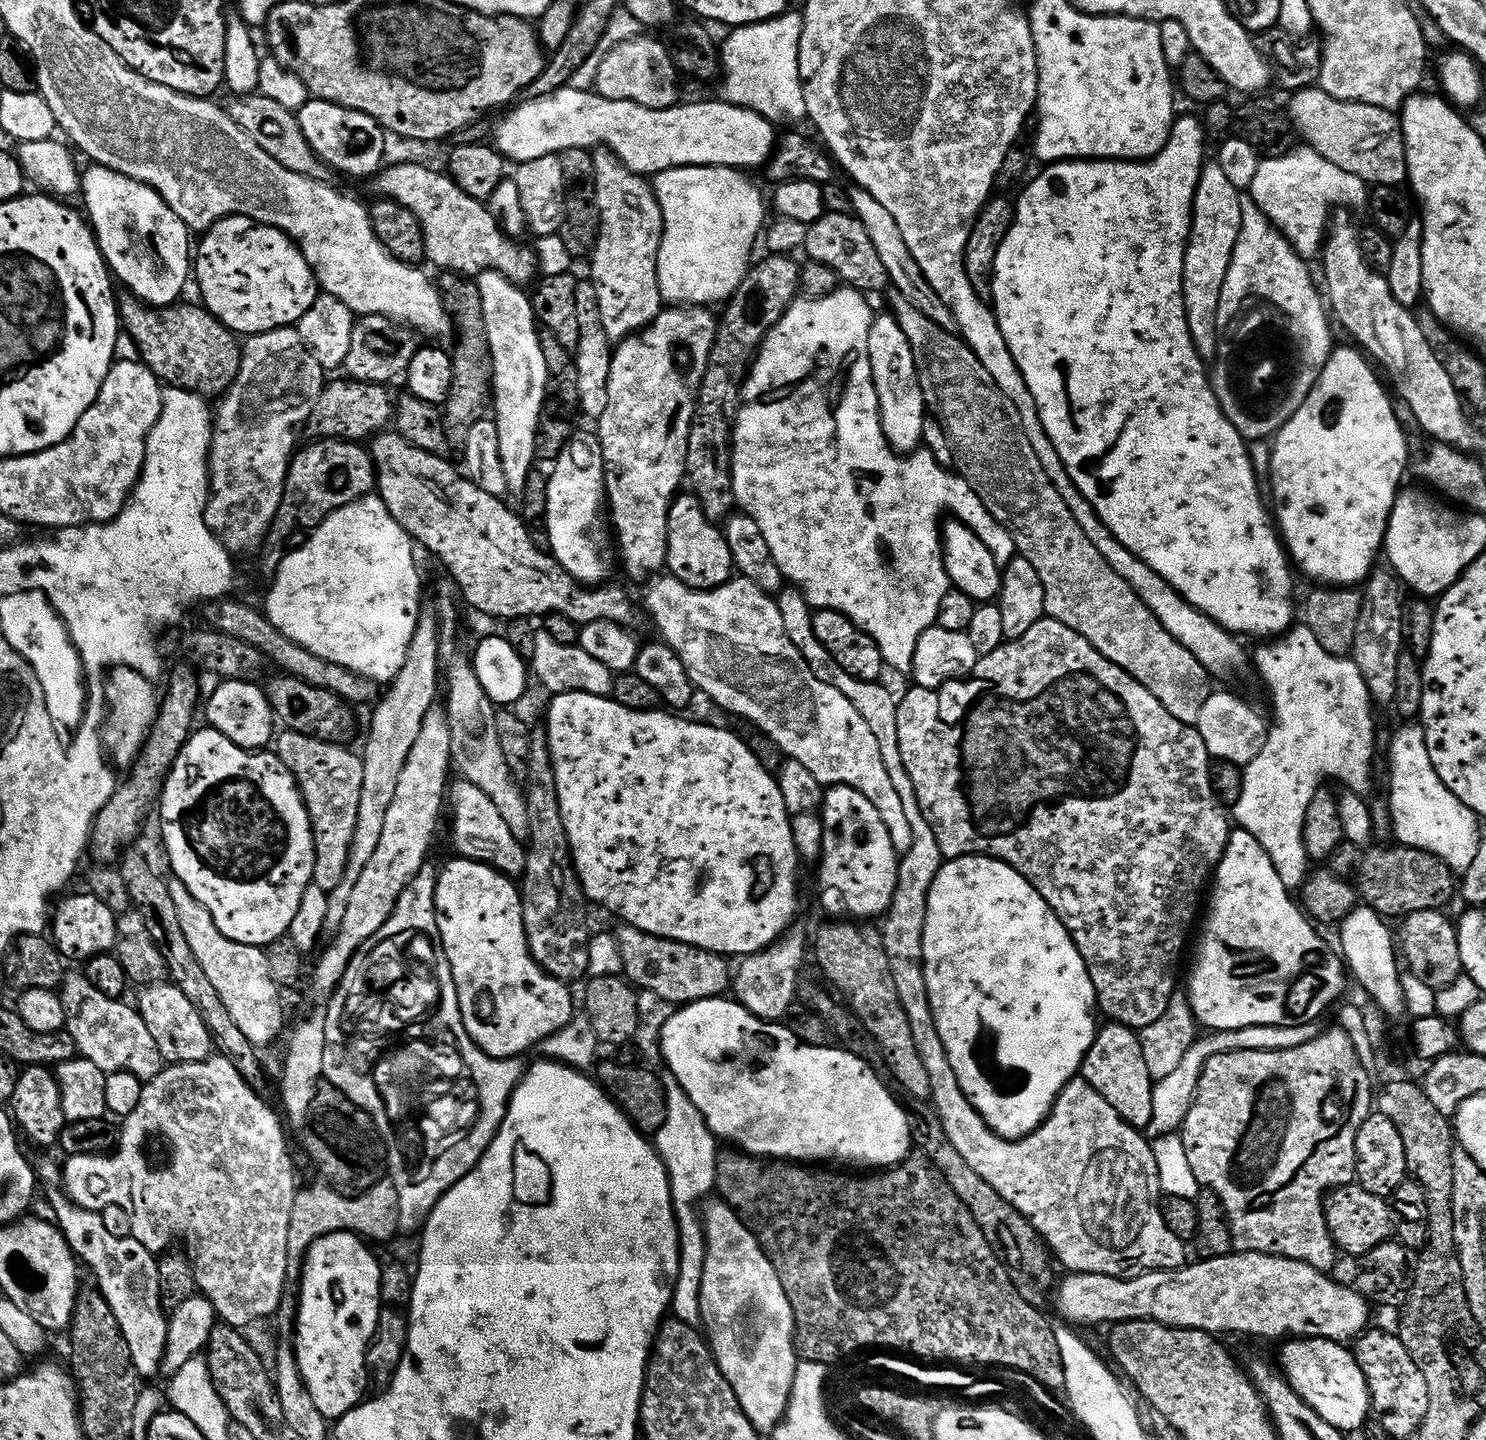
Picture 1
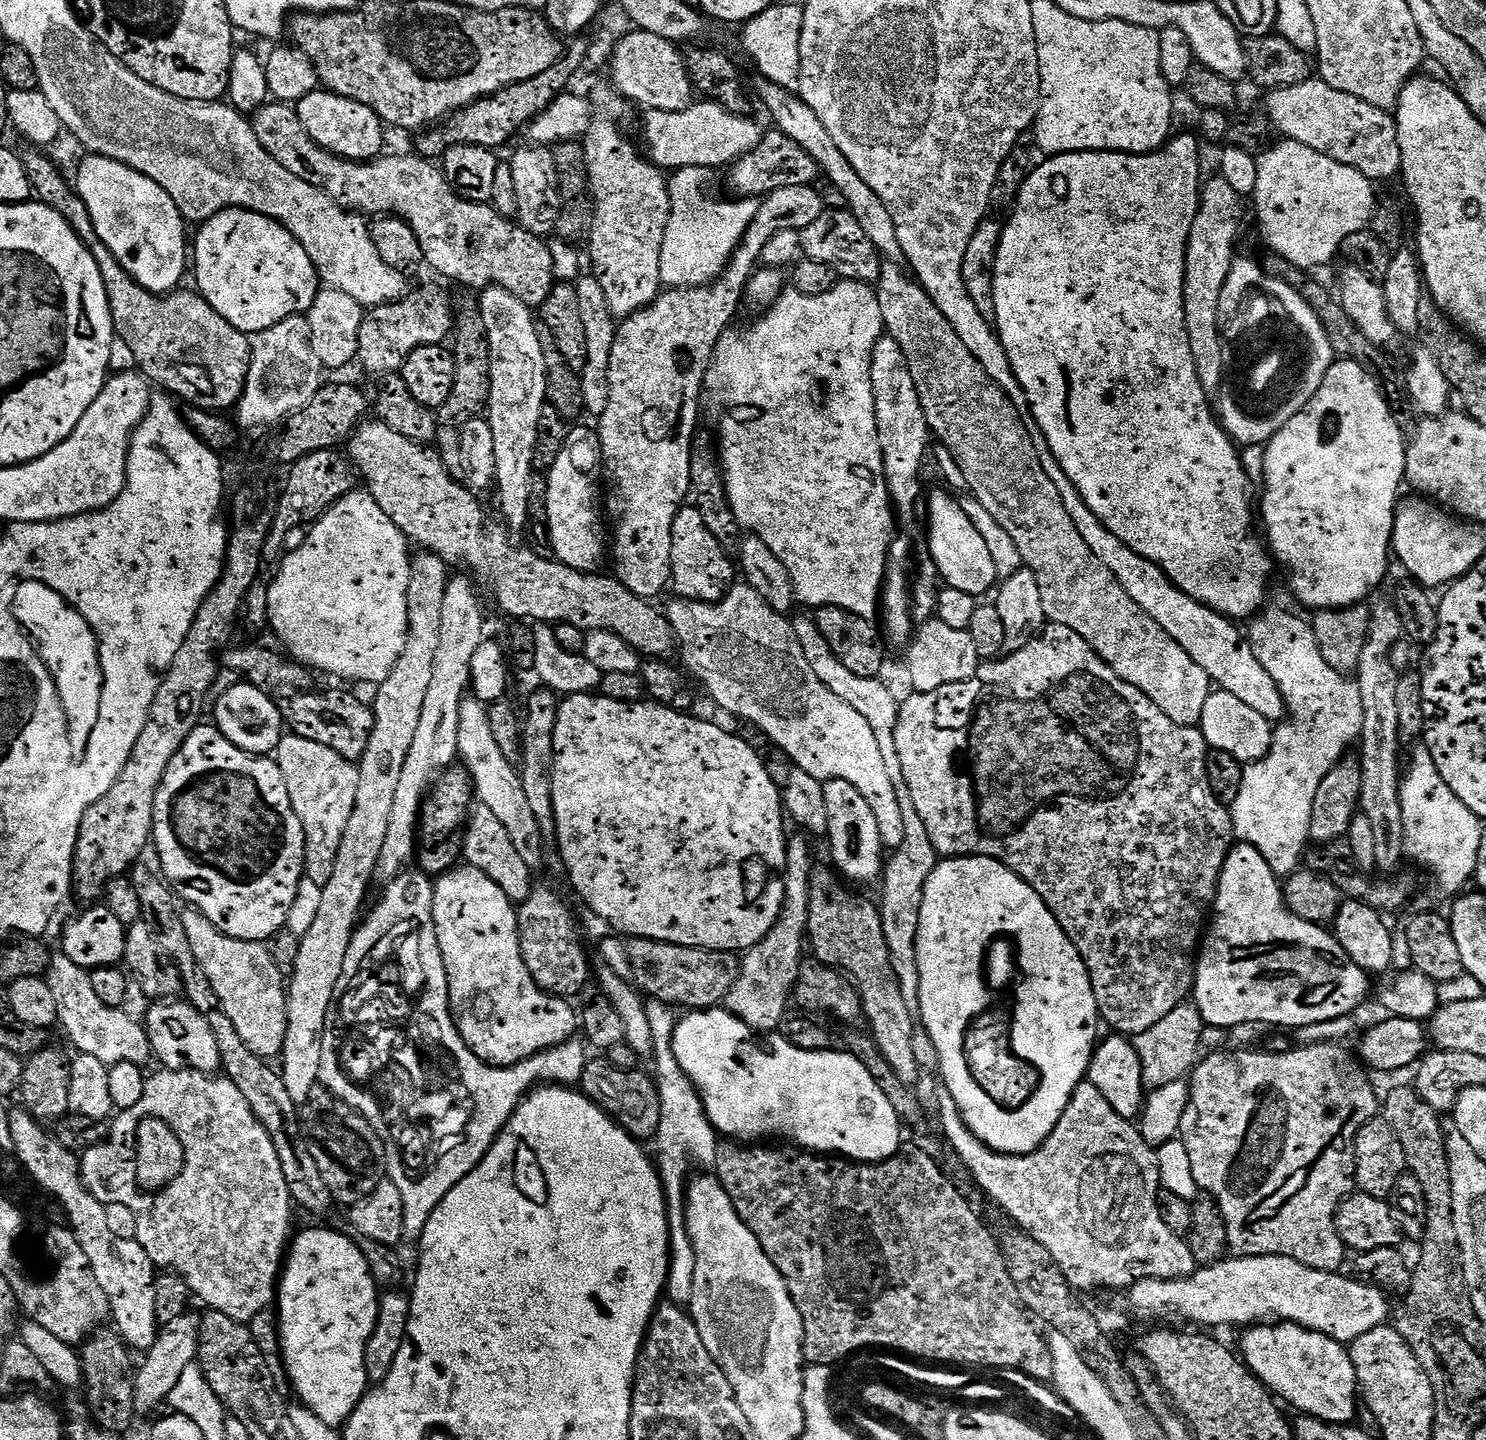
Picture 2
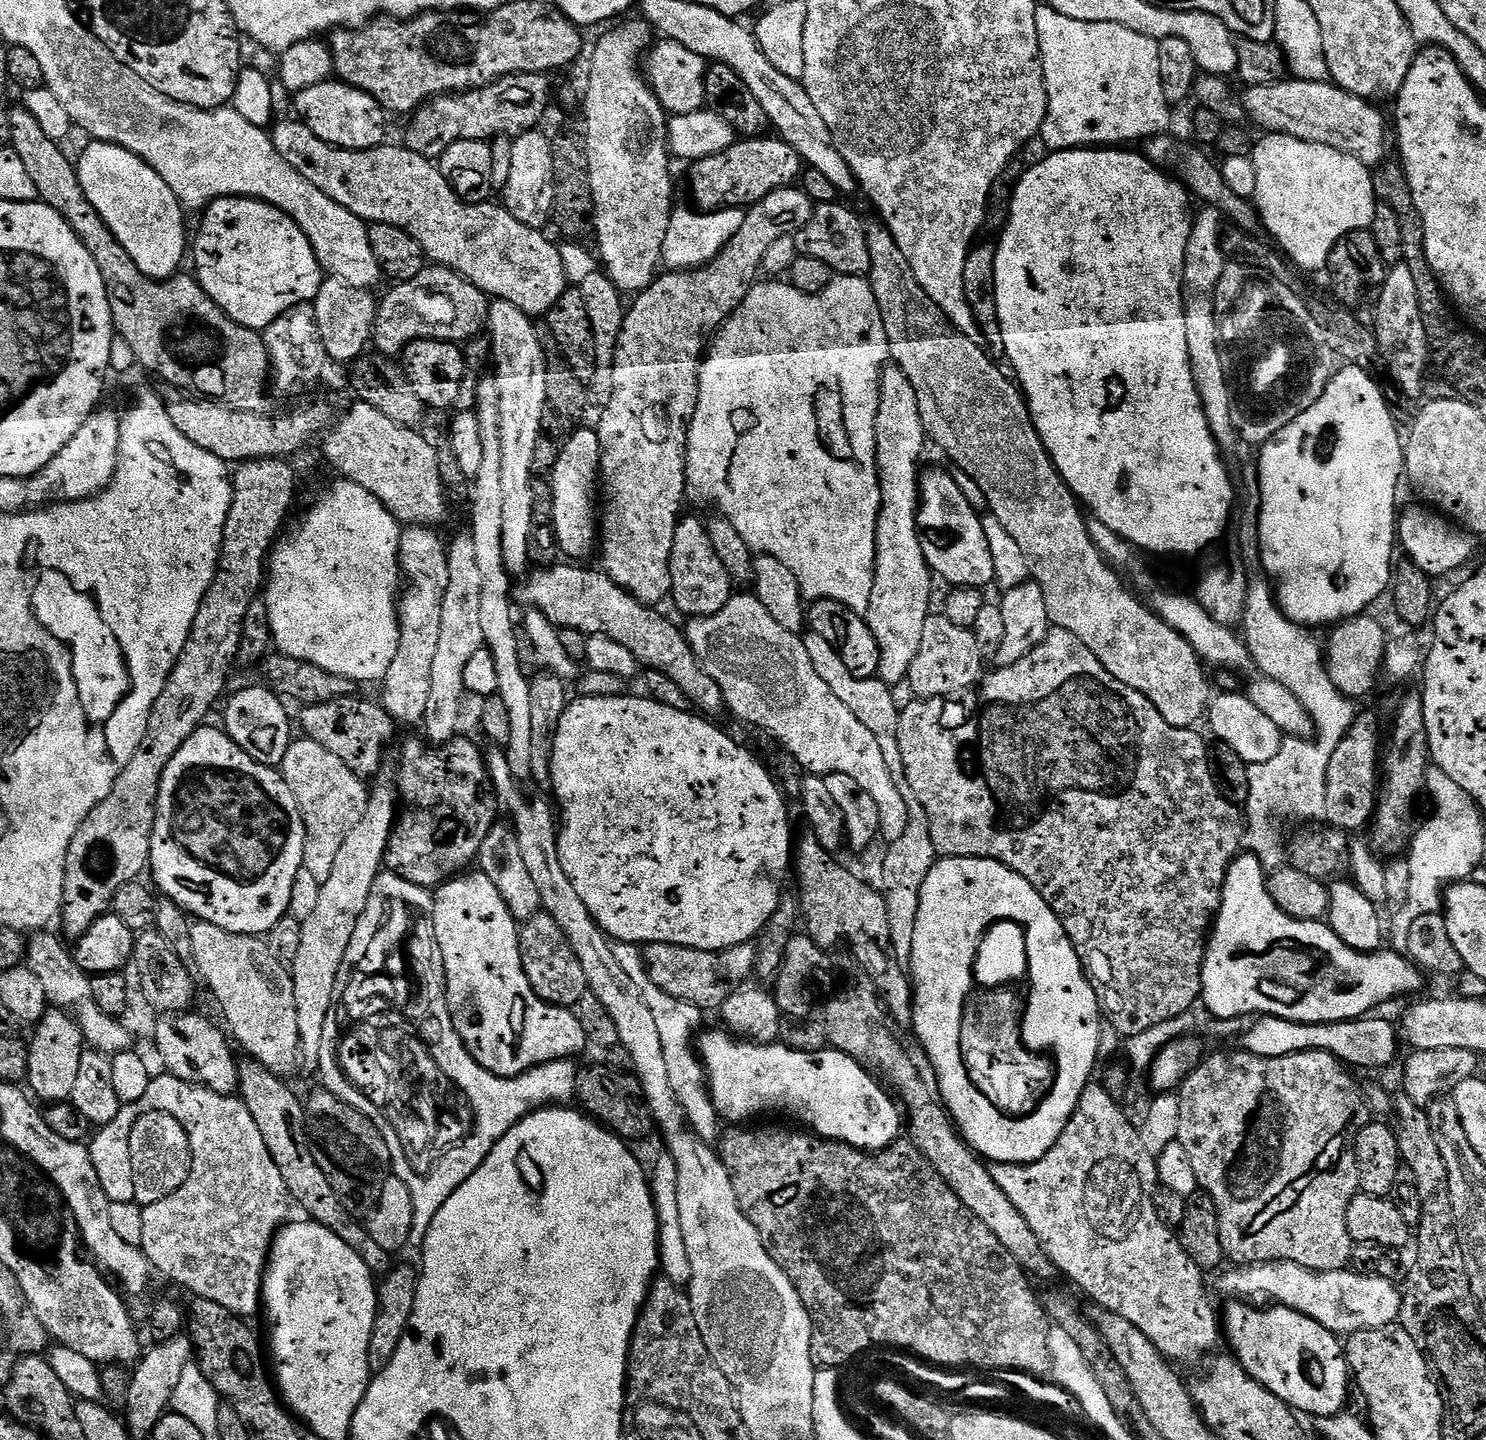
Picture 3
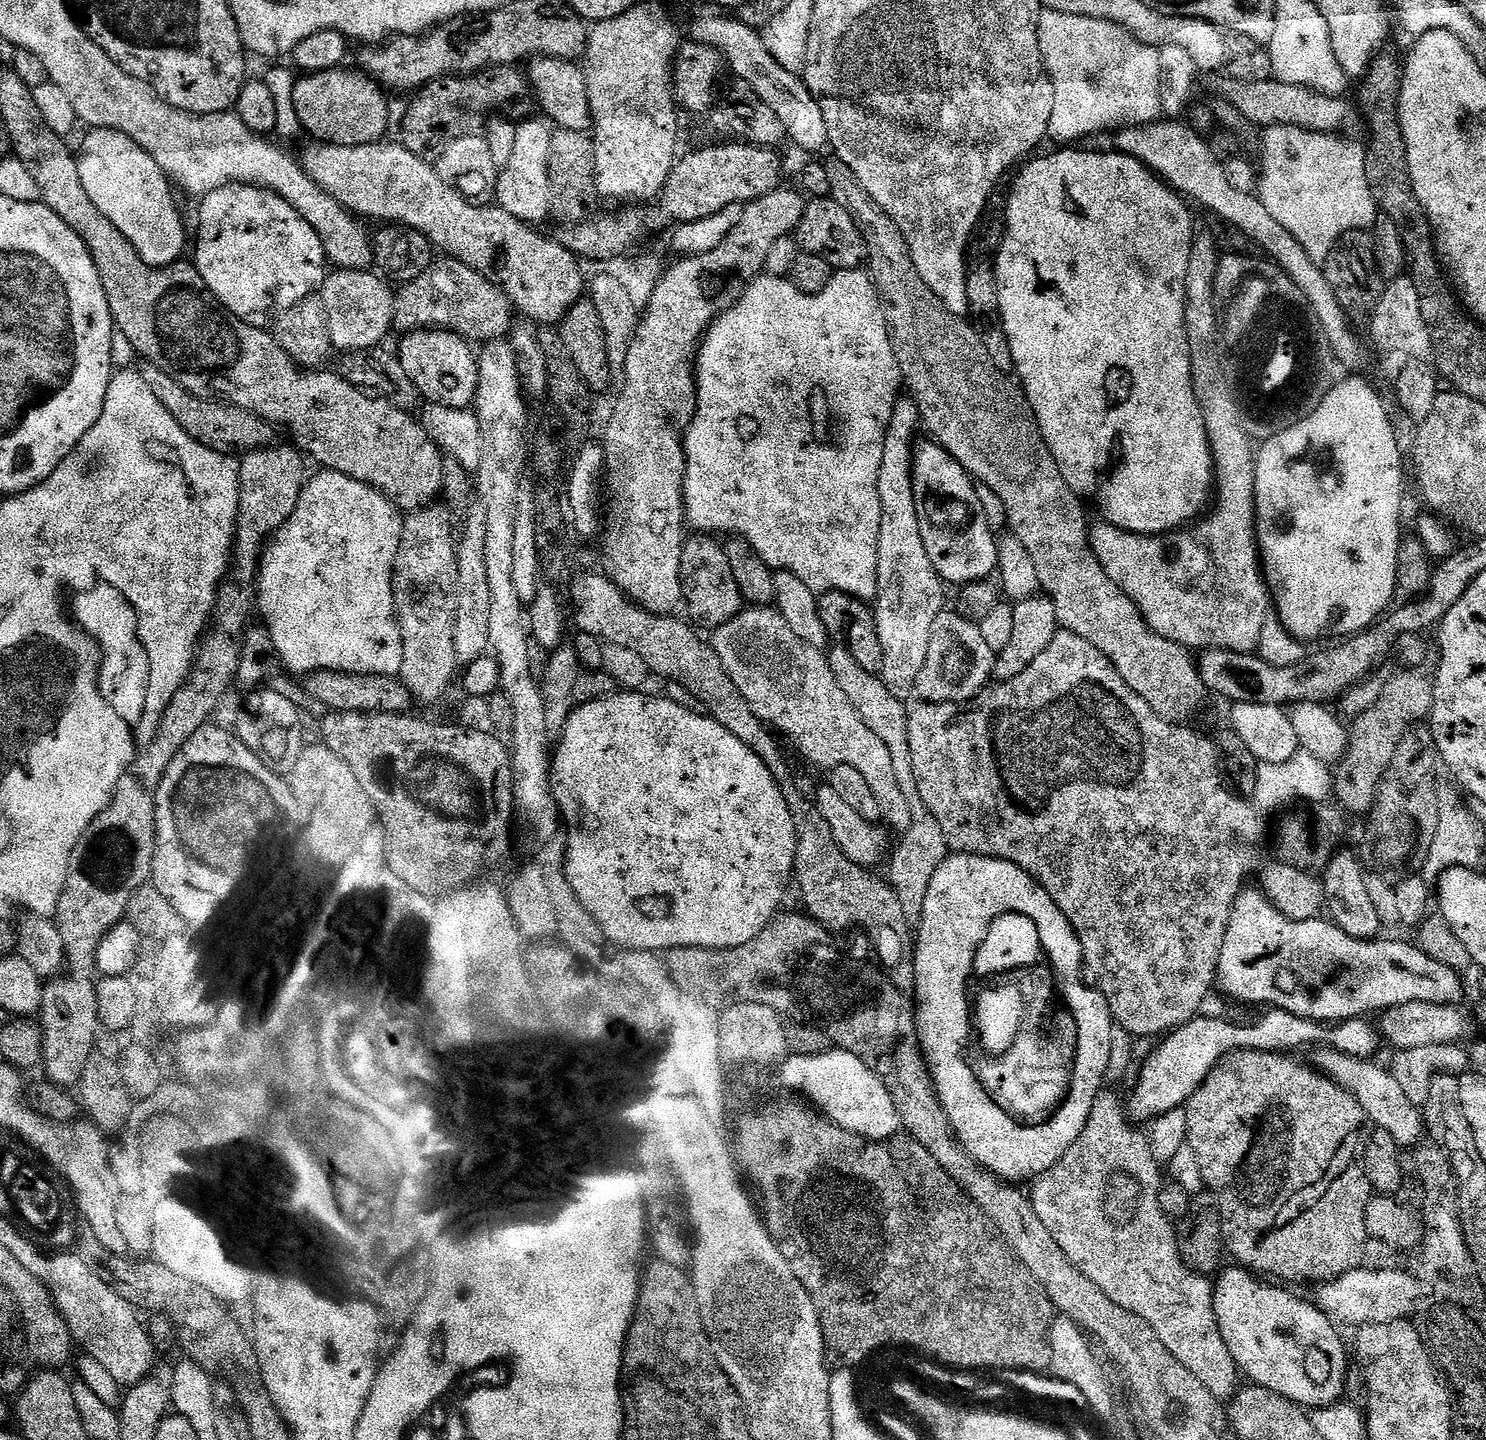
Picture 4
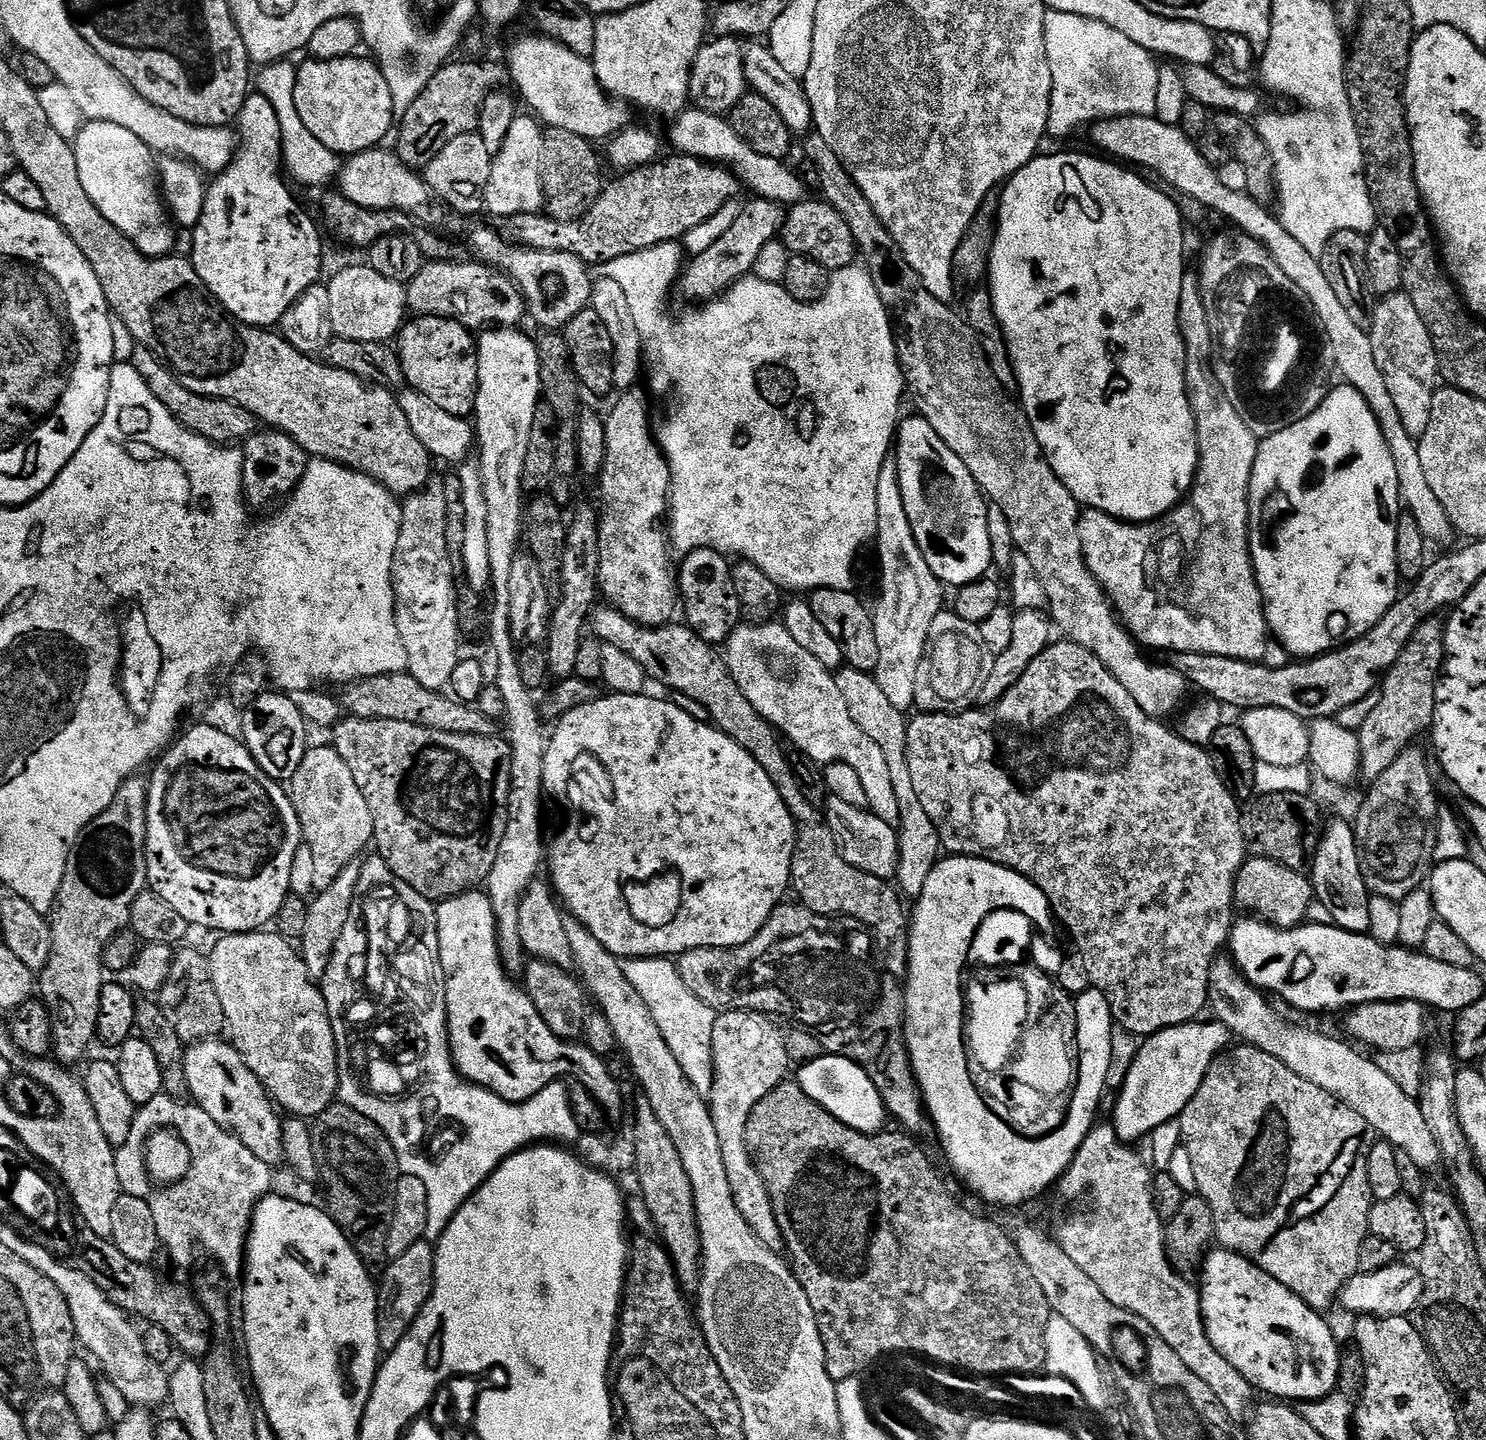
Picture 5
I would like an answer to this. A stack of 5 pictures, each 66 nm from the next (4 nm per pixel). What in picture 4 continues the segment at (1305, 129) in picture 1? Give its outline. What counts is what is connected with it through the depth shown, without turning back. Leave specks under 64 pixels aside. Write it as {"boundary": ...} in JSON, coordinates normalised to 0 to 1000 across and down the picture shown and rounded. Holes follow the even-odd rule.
{"boundary":[[[816,51],[812,53],[813,61],[816,67],[828,71],[838,82],[841,87],[848,86],[849,90],[857,89],[858,86],[878,89],[880,92],[892,92],[894,93],[906,92],[906,89],[914,86],[914,78],[906,72],[906,69],[901,67],[893,67],[885,64],[883,61],[877,61],[873,58],[866,58],[858,54],[852,57],[836,57],[826,51]]]}

